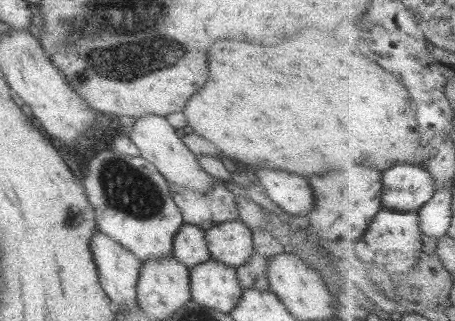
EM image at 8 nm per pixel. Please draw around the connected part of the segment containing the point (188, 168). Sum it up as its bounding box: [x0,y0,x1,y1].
[128,115,224,193]

